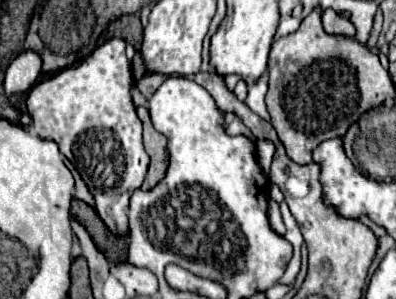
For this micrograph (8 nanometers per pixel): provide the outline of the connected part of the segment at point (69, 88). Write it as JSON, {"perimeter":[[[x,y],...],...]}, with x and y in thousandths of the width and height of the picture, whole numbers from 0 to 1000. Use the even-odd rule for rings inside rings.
{"perimeter":[[[283,127],[197,221],[162,227],[96,274],[76,301],[66,341],[81,435],[101,462],[146,482],[152,508],[187,548],[217,609],[237,662],[242,716],[283,783],[308,796],[323,789],[323,669],[333,642],[359,622],[374,562],[374,515],[359,488],[359,408],[343,388],[328,288],[333,254],[313,134]],[[247,515],[273,522],[273,535]]]}

